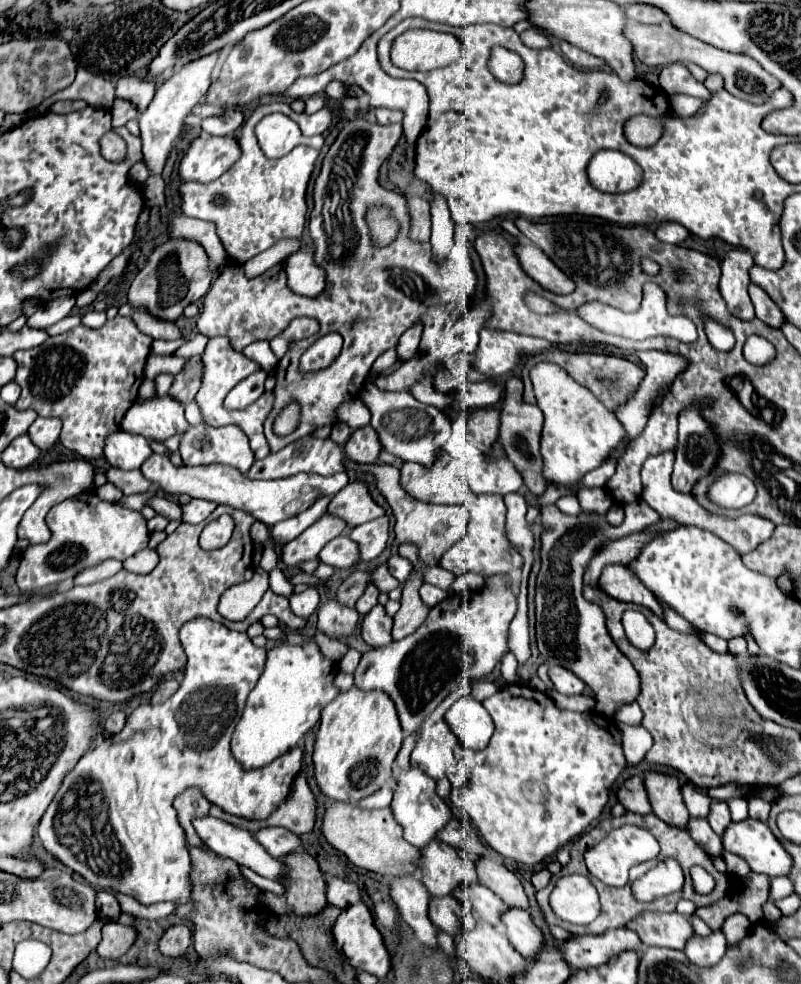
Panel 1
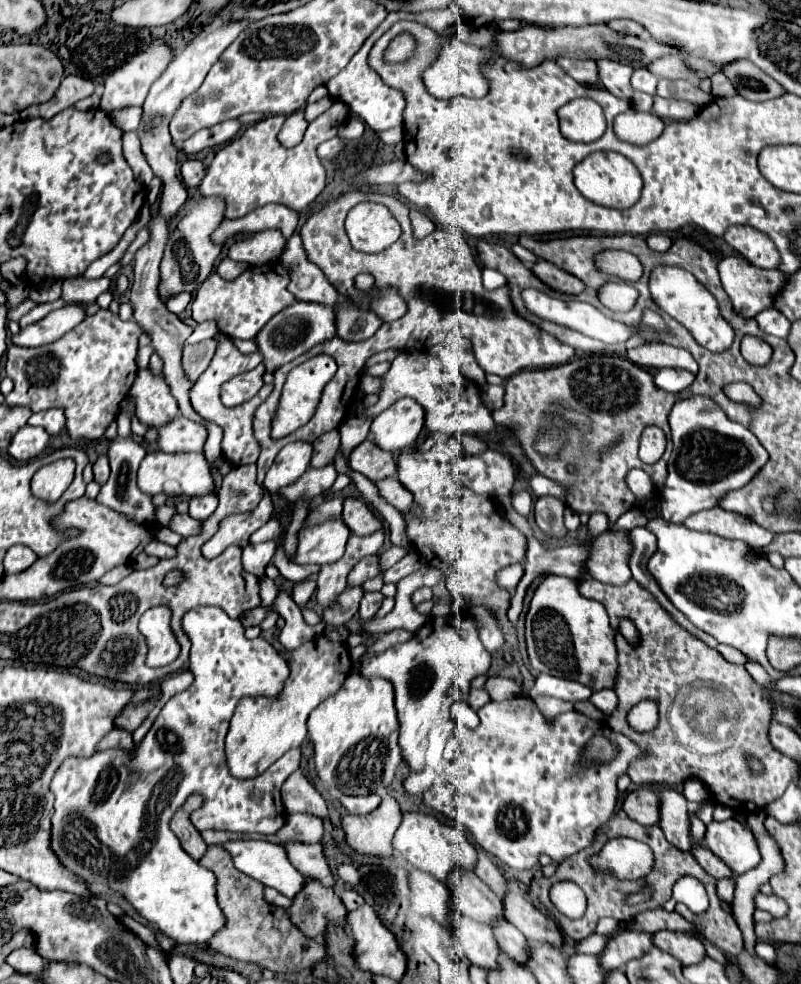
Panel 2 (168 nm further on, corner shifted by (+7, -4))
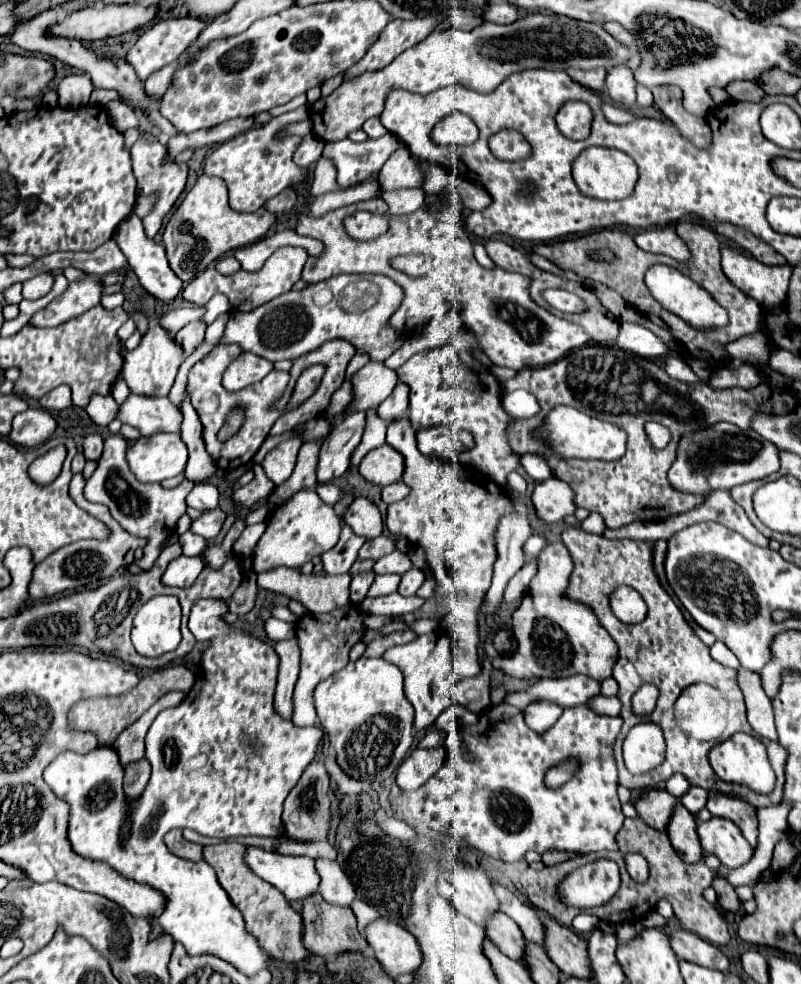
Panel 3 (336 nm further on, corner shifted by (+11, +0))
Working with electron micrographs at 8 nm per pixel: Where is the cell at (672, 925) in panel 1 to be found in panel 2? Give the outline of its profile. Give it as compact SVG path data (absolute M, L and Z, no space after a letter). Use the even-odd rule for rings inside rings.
M661 930L661 932L653 934L653 942L655 942L657 948L673 954L685 966L699 964L707 956L705 946L703 946L703 940L699 936L695 936L695 934Z

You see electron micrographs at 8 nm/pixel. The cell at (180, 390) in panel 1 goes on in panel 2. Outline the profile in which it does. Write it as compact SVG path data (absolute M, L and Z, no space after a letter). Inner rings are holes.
M211 338L211 340L203 340L199 344L189 344L185 346L183 350L183 366L185 366L185 372L189 374L189 380L195 382L201 372L209 366L213 354L215 354L215 348L217 348L217 342Z

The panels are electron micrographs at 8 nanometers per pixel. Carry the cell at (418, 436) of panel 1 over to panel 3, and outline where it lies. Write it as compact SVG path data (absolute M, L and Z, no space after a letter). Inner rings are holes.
M399 382L393 394L387 400L383 400L381 406L377 408L377 416L381 416L385 422L393 422L407 418L407 410L409 410L409 388Z

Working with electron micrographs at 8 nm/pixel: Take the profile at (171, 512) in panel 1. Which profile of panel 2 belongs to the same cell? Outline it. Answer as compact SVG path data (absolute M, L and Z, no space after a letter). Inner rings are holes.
M177 514L177 516L171 520L171 528L177 530L177 534L181 534L181 536L197 536L197 534L201 534L201 530L203 530L201 520L191 518L189 514Z

